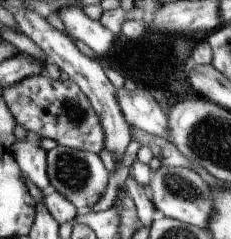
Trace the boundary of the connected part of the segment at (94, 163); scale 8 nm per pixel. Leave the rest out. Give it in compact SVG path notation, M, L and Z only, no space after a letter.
M57 144L48 150L48 173L51 181L51 190L58 191L74 203L80 214L93 213L93 206L98 203L112 173L104 167L100 155L86 150L77 150Z

